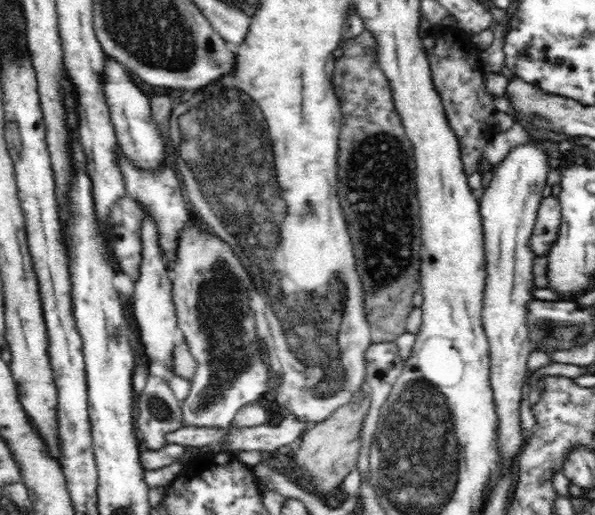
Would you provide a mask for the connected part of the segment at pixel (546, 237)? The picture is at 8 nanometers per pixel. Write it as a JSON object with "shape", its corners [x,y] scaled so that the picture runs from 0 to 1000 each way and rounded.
{"shape":[[[921,381],[909,388],[901,431],[891,458],[891,487],[901,497],[916,497],[945,445],[945,406],[939,384]]]}

